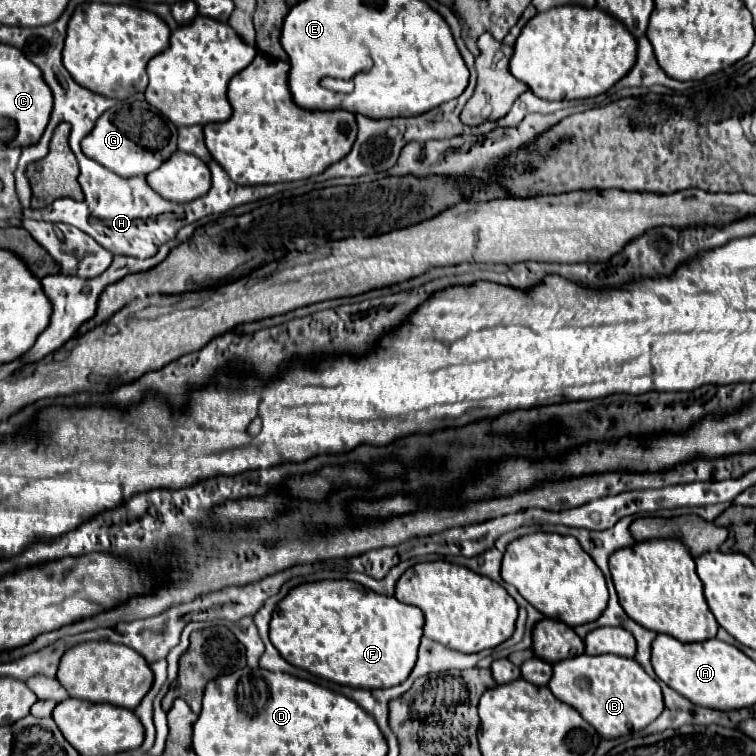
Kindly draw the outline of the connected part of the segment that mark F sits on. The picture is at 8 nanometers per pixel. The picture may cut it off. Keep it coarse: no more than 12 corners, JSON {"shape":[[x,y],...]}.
{"shape":[[346,579],[293,588],[269,638],[293,666],[391,688],[423,612]]}

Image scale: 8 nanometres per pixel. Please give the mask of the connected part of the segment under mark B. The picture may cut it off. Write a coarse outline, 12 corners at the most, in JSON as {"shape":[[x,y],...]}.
{"shape":[[581,654],[553,664],[549,688],[603,738],[663,712],[633,658]]}

